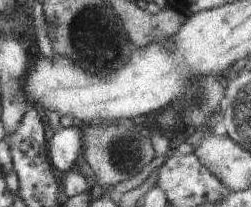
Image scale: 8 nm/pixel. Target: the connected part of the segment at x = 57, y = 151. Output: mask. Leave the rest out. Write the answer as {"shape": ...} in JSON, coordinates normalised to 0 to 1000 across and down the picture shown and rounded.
{"shape":[[[315,604],[239,614],[215,638],[215,657],[191,681],[191,725],[207,802],[235,850],[251,850],[303,792],[327,696],[331,643],[319,638]]]}

